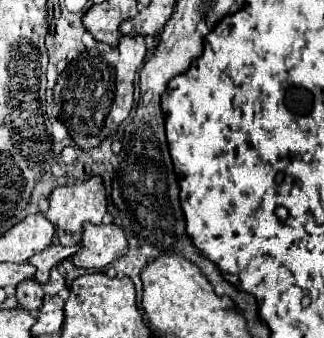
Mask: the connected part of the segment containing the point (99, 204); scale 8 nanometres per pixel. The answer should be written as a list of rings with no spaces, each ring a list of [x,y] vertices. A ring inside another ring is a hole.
[[[99,175],[83,181],[81,185],[63,185],[63,187],[55,187],[51,197],[49,197],[49,211],[45,213],[45,217],[53,223],[55,227],[55,237],[57,243],[61,245],[77,245],[81,241],[81,233],[83,233],[83,223],[101,223],[103,215],[107,213],[107,195],[105,195],[105,187]]]

